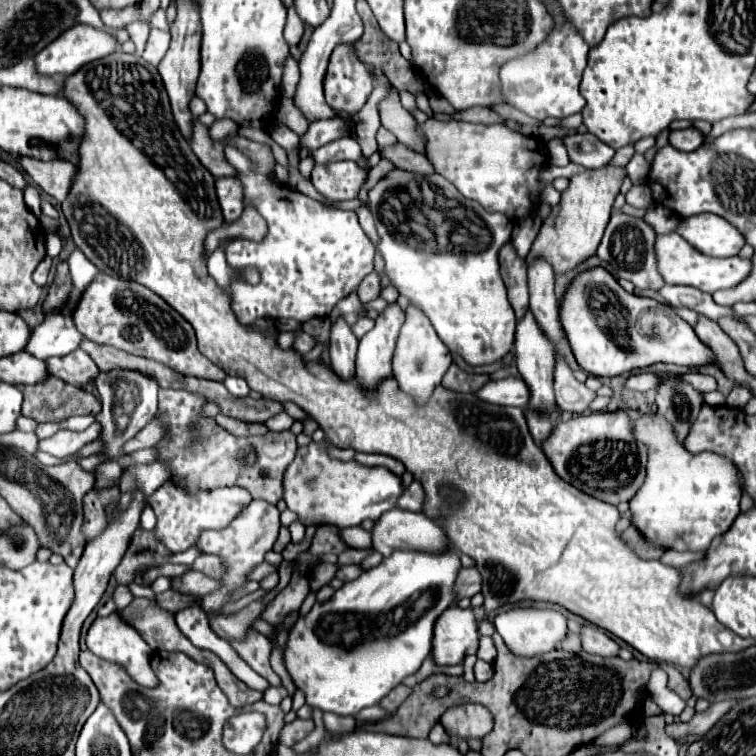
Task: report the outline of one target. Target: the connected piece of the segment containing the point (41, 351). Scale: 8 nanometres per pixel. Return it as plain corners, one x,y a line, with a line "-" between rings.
65,314
47,316
43,324
35,326
27,344
27,352
35,358
47,360
51,356
65,356
79,348
83,336
75,330
73,318

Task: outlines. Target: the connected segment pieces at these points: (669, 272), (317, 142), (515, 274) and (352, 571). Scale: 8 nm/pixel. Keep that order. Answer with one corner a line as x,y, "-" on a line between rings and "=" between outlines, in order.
679,234
657,236
655,252
659,262
659,272
667,284
687,284
709,294
713,294
715,290
735,288
739,282
743,282
743,278
747,278
747,274
751,274
751,262
747,258
741,258
741,256
713,258
713,256
701,254
699,250
689,246
689,242
=
341,118
315,120
309,124
307,134
301,138
301,146
307,146
309,150
317,150
319,146
325,146
327,142
333,142
349,134
351,134
351,128
=
505,244
499,252
499,264
501,264
501,278
507,286
509,302
515,310
517,322
523,320
523,316
529,310
529,288
527,288
527,268
525,258
519,258
511,244
=
341,566
341,568
337,570
337,578
343,580
343,582
355,580
359,574
361,574
361,568
359,568
359,566

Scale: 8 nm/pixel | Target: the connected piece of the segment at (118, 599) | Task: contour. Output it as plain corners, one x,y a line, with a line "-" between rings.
119,584
119,586
115,588
115,592
113,592
113,602
115,602
119,608
127,606
127,604
131,602
131,598
133,598
133,596
131,596
131,592
127,590
127,586
121,586
121,584

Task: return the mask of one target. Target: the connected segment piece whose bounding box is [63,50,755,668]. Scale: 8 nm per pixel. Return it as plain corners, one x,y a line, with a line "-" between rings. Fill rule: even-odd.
115,52
115,54
109,54
101,60
95,60
95,62
89,62
85,68
77,70
73,76
69,76
65,80
65,90
63,90
65,98
71,100
75,106
79,106
79,112
83,114
85,122
87,122
87,130
85,130
85,136
83,136
83,142
81,142
81,160
79,160
79,166
77,166
77,176
75,176
75,184
67,196
67,202
63,202
63,214
71,226
71,236
73,236
73,242
75,246
103,272
103,274
109,274
109,276
115,276
115,278
123,278
123,280
131,280
131,282
137,282
141,286
147,286
149,290
153,290
157,296
161,296
167,304
171,304
197,332
197,342
199,342
199,350
211,360
215,362
219,368
223,368
229,376
239,376
239,378
245,378
249,388
251,390
257,390
261,392
265,398
271,398
271,400
277,400
277,402
295,402
297,406
301,406
309,416
313,416
317,420
317,424
321,426
321,430
325,432
327,440
331,444
335,444
337,448
353,448
355,452
375,452
375,454
387,454
387,456
393,456
397,460
401,460
405,464
405,468
415,476
415,480
419,480
425,488
425,514
429,514
445,532
447,532
447,538
451,540
451,544
455,546
457,552
463,552
467,556
471,556
475,562
477,562
477,568
483,576
483,596
485,596
485,610
495,610
499,606
505,606
505,604
515,604
519,600
535,600
535,602
549,602
549,604
559,604
563,608
567,608
569,612
577,614
577,616
583,616
585,620
609,630
611,634
615,634
617,638
625,640
629,646
633,646
635,650
639,650
643,656
647,656
649,660
657,660
657,662
665,662
665,664
675,664
679,668
691,668
695,666
695,662
699,662
699,658
707,656
707,654
721,654
721,652
737,652
737,650
743,650
747,646
753,646
755,640
747,640
747,638
739,638
737,634
733,634
731,630
727,630
721,622
717,622
715,614
703,606
699,600
693,600
689,596
683,596
679,592
679,582
683,580
683,574
681,570
673,568
673,566
665,566
661,564
659,560
643,560
641,556
635,554
635,550
631,546
627,546
627,542
621,538
621,534
617,532
617,522
619,522
619,510
611,504
605,504
605,502
599,502
595,500
593,496
587,496
583,494
581,490
573,488
571,484
567,484
563,478
559,478
549,462
549,458
545,456
545,452
541,450
541,446
537,446
529,434
529,428
527,428
527,418
525,418
525,412
521,408
505,408
505,406
495,406
495,404
487,404
483,400
479,400
475,394
453,394
451,390
445,390
443,386
439,386
435,390
435,394
431,396
429,404
425,408
417,408
413,404
413,400
403,394
399,388
397,388
397,382
393,378
385,380
381,386
379,386
379,398
375,402
371,402
363,390
359,388
357,382
343,382
339,380
329,368
325,368
323,364
319,362
309,362
309,364
303,364
301,362
301,356
293,350
281,350
277,346
277,340
275,338
267,338
263,336
261,332
257,330
251,330
243,324
237,322
233,310
231,310
231,298
219,290
215,286
215,282
209,278
207,274
207,268
205,268
205,258
203,258
203,238
209,230
221,226
223,222
223,216
221,216
221,208
217,204
217,198
215,198
215,178
207,172
207,168
197,160
197,156
193,154
189,142
181,136
175,120
173,120
173,114
171,114
171,106
169,106
169,98
167,98
167,92
163,88
163,82
161,82
161,76
157,72
155,66
151,66
149,62
143,62
143,58
137,58
133,54
123,54
123,52
-
439,484
451,484
459,490
465,492
465,500
463,504
459,506
449,506
443,498
439,498

